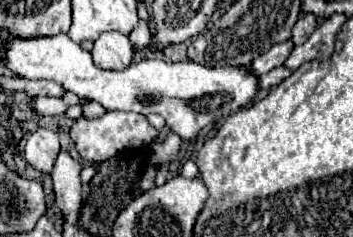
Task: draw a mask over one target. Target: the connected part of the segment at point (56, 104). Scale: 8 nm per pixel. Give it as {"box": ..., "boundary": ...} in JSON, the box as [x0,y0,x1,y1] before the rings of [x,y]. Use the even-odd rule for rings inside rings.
{"box":[30,98,66,116],"boundary":[[[32,98],[30,100],[30,110],[34,114],[40,114],[40,116],[60,116],[66,112],[66,104],[60,100],[60,98]]]}

